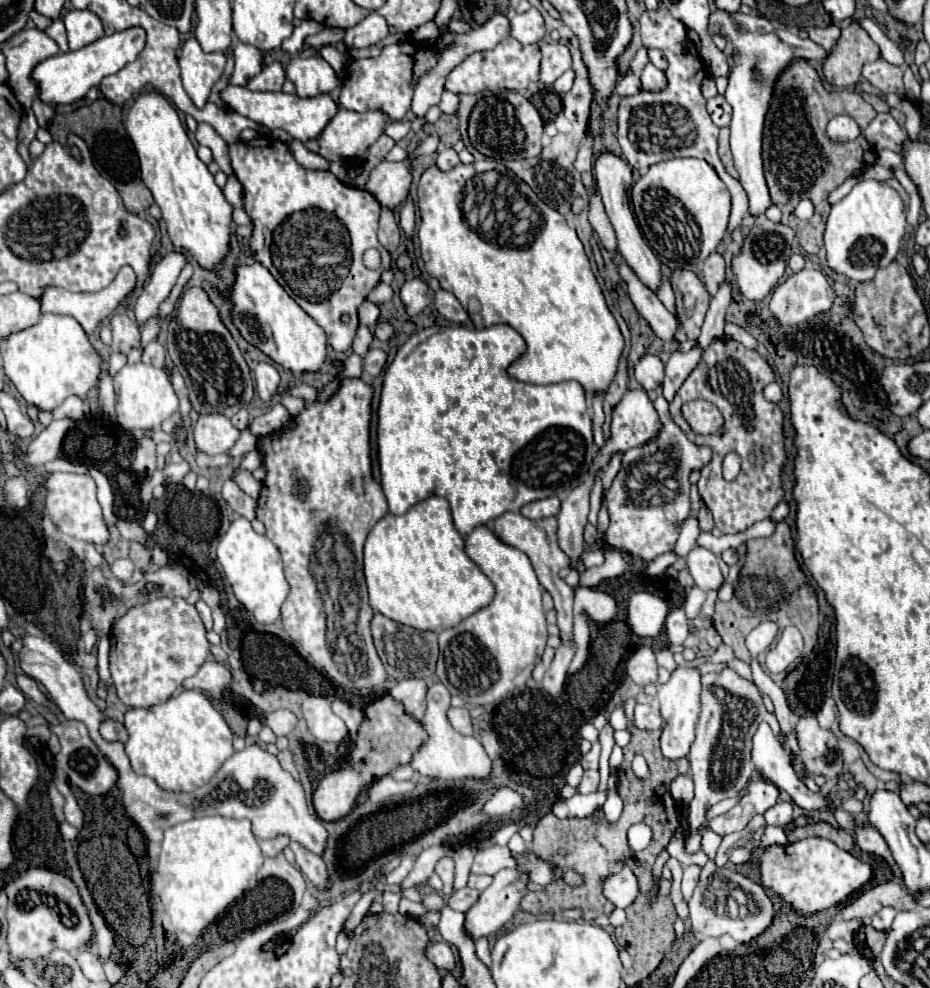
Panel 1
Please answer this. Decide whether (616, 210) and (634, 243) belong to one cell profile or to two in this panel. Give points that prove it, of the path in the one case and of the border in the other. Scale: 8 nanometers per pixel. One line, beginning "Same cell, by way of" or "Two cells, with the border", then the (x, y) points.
Same cell, by way of (627, 227)

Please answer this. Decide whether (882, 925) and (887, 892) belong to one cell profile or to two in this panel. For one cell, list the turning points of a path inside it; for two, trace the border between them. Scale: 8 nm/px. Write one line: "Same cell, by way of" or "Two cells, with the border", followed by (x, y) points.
Two cells, with the border (869, 921), (874, 915), (876, 915), (876, 913), (878, 913), (878, 911), (881, 911), (884, 907), (893, 907), (897, 912)

